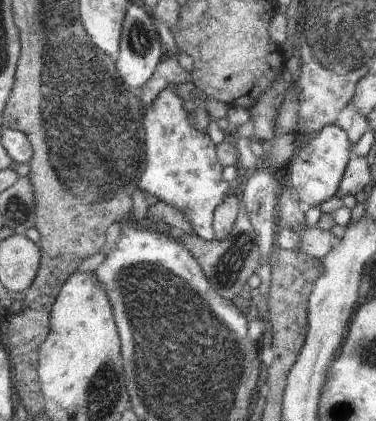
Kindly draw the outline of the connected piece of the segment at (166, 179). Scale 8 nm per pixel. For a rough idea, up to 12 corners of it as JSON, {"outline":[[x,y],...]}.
{"outline":[[174,83],[144,106],[138,186],[202,240],[230,192]]}

